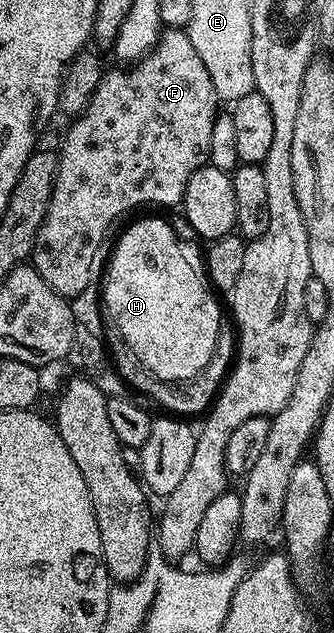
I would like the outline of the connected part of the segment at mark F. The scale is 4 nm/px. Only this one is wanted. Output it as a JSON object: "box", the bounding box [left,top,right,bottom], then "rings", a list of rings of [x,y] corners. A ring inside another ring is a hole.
{"box":[31,28,218,298],"rings":[[[171,28],[161,31],[160,40],[156,43],[152,51],[145,54],[143,58],[135,61],[123,72],[116,68],[113,72],[105,71],[98,82],[98,90],[94,90],[94,98],[86,106],[86,110],[81,116],[75,117],[68,128],[68,133],[64,136],[64,145],[58,148],[58,170],[56,171],[56,181],[54,190],[50,194],[50,206],[46,210],[46,218],[38,230],[36,248],[32,251],[31,263],[42,274],[46,283],[65,298],[80,296],[88,288],[88,283],[92,280],[92,263],[96,260],[96,255],[100,252],[100,243],[104,240],[104,235],[108,232],[108,227],[119,218],[123,212],[128,212],[131,208],[136,208],[139,204],[176,204],[179,205],[186,194],[186,182],[194,170],[203,168],[208,163],[208,151],[210,150],[210,133],[214,130],[214,122],[218,115],[218,101],[214,82],[210,82],[210,73],[207,72],[202,58],[198,58],[198,50],[194,50],[194,45],[190,43],[187,31],[184,28]]]}

